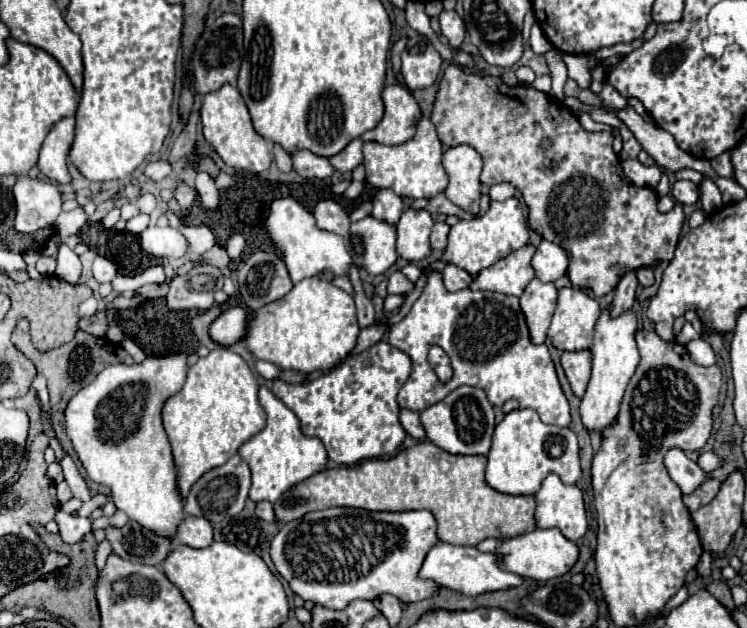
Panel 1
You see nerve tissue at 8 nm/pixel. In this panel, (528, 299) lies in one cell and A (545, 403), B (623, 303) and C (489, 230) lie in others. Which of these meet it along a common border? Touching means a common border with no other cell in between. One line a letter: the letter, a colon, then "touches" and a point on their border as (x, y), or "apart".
A: touches (526, 324)
B: apart
C: apart

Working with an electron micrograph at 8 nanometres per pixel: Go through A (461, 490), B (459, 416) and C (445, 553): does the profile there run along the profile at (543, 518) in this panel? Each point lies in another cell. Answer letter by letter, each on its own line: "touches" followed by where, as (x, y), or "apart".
A: touches (534, 510)
B: apart
C: apart

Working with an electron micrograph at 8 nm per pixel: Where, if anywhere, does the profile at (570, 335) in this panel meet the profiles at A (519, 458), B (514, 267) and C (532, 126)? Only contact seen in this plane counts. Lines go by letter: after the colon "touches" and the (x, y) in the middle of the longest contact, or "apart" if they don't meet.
A: apart
B: apart
C: touches (579, 288)

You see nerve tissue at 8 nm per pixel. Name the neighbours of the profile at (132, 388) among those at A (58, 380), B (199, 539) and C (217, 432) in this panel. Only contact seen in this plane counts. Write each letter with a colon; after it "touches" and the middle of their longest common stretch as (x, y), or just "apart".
A: touches (76, 393)
B: touches (178, 525)
C: touches (168, 437)

